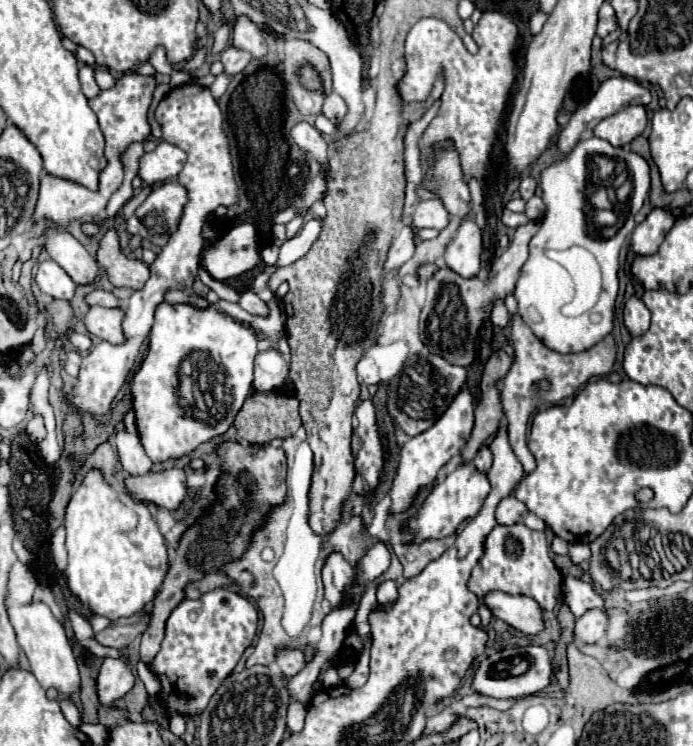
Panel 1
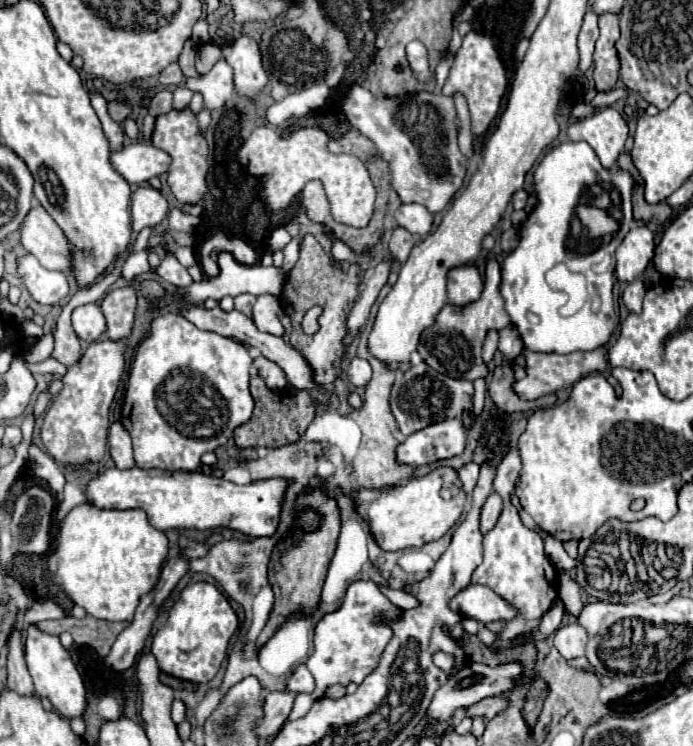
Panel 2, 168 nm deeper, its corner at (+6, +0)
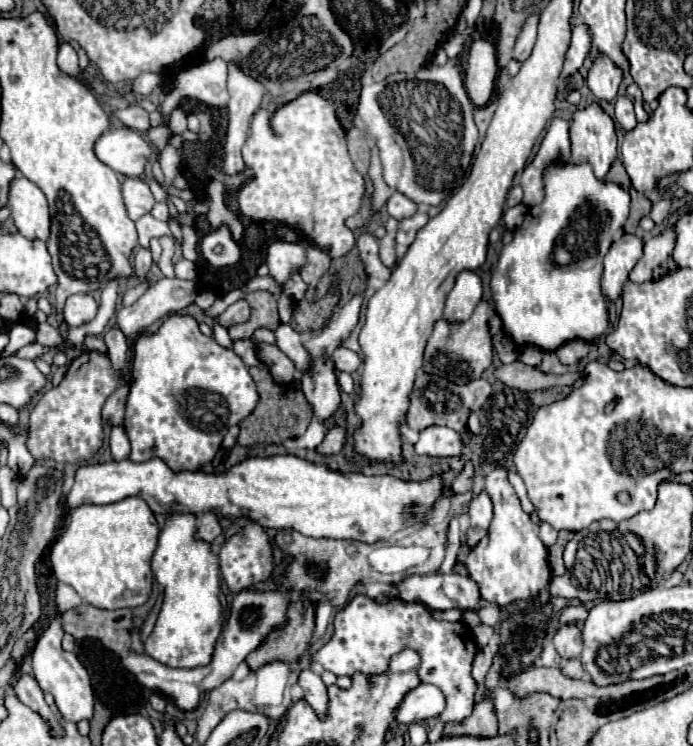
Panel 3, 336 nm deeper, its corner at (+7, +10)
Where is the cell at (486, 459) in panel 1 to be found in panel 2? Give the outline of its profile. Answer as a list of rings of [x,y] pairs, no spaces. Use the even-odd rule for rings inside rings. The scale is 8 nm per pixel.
[[[467,463],[467,465],[463,465],[463,467],[459,469],[459,479],[461,479],[461,483],[463,483],[463,489],[465,489],[467,493],[471,493],[473,487],[475,487],[475,483],[477,483],[477,479],[479,479],[479,465],[477,465],[477,463]]]

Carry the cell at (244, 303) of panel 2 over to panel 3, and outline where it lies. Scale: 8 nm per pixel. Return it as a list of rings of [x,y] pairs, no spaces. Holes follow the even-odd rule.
[[[244,299],[232,303],[222,315],[218,315],[218,323],[226,329],[230,329],[232,325],[238,325],[238,323],[246,323],[250,317],[250,307]]]

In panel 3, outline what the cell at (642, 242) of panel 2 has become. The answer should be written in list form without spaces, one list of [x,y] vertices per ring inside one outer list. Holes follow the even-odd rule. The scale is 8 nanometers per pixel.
[[[624,233],[618,241],[612,243],[610,251],[604,257],[602,273],[602,293],[608,301],[616,301],[622,295],[622,285],[628,279],[628,273],[634,269],[642,257],[642,239],[638,235]]]

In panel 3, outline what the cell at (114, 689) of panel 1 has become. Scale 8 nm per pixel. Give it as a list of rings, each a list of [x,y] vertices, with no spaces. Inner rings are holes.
[[[208,511],[208,513],[202,513],[202,515],[198,517],[198,533],[196,533],[198,539],[212,543],[220,533],[222,533],[222,529],[220,529],[218,515],[216,515],[216,513],[210,513],[210,511]]]

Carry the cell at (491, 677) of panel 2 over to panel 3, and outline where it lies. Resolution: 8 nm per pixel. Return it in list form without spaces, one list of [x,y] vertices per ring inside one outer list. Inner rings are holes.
[[[422,683],[404,695],[404,701],[400,701],[396,707],[394,721],[404,725],[422,723],[430,717],[438,717],[444,709],[444,703],[444,695],[438,687]]]

